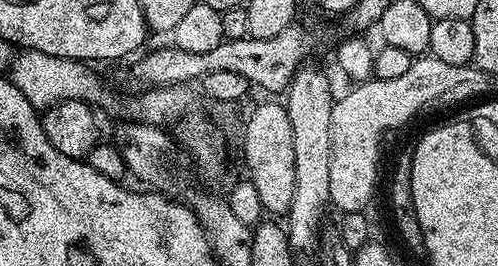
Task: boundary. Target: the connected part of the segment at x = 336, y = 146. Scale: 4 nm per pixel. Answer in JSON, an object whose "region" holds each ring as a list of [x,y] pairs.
{"region":[[[430,55],[414,58],[409,71],[397,79],[360,80],[348,94],[331,106],[329,139],[330,204],[339,208],[340,214],[362,213],[375,193],[375,180],[379,177],[379,140],[383,133],[411,121],[426,105],[431,105],[446,89],[455,85],[455,76],[461,73],[460,66],[441,63]]]}

